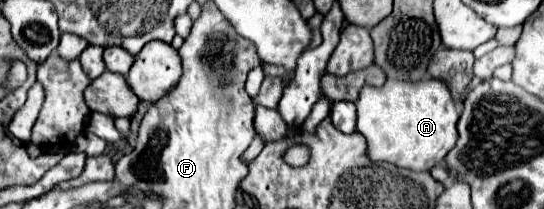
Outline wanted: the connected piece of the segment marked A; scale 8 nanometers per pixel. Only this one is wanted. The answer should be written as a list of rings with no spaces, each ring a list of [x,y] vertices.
[[[389,79],[383,87],[365,85],[356,105],[356,130],[367,139],[369,155],[411,171],[429,171],[443,163],[457,139],[455,101],[447,85],[439,79],[399,81]]]

